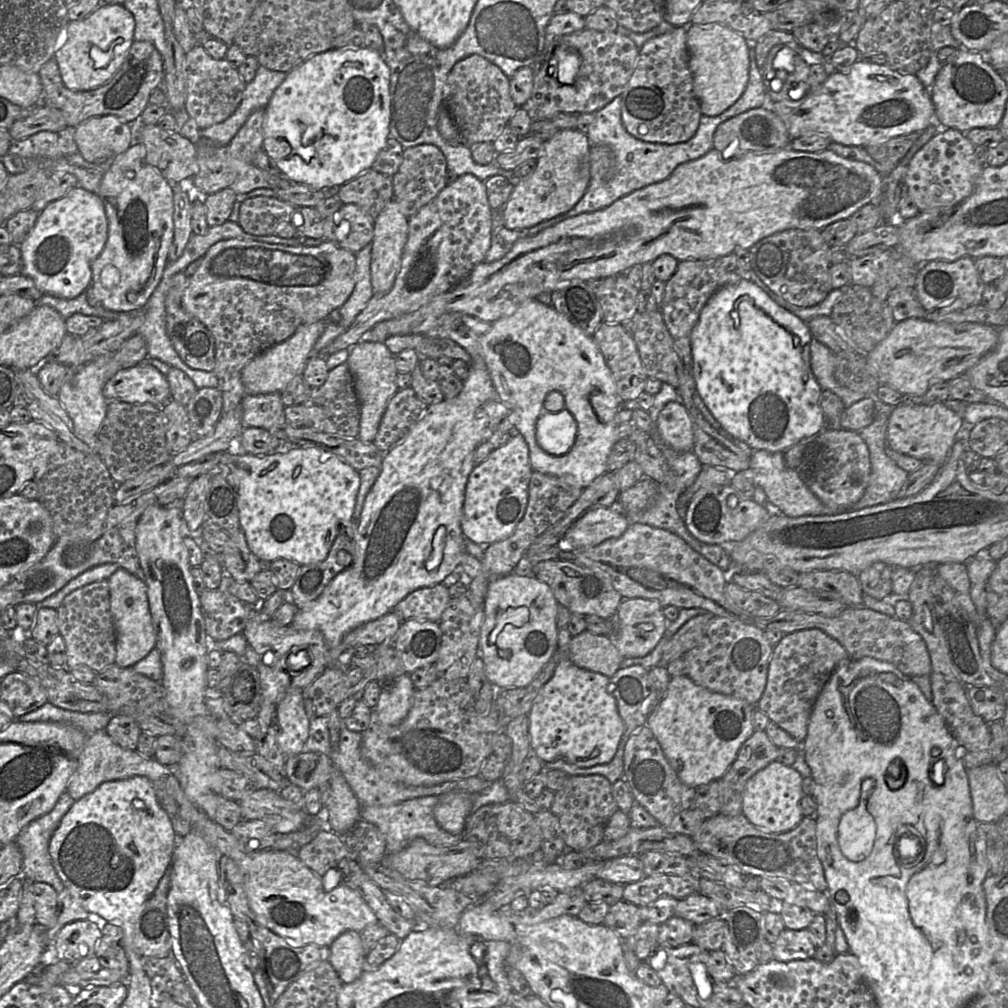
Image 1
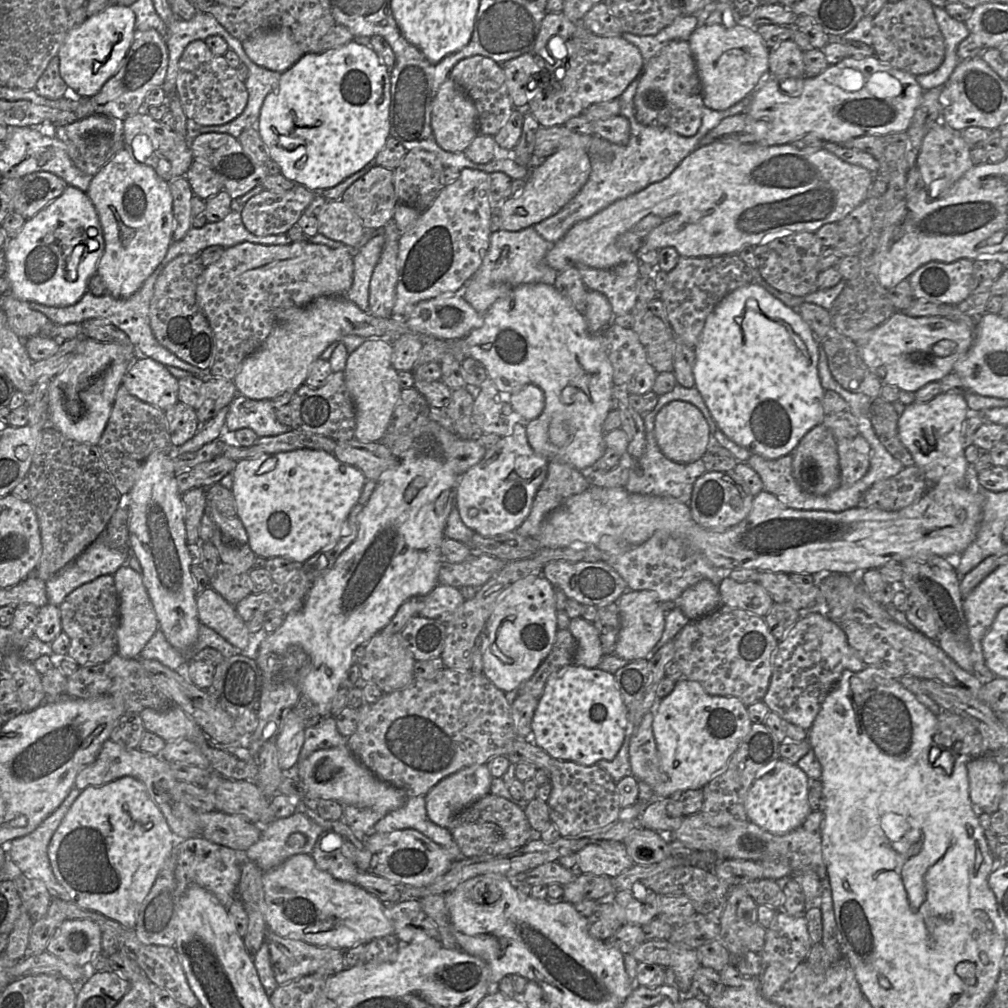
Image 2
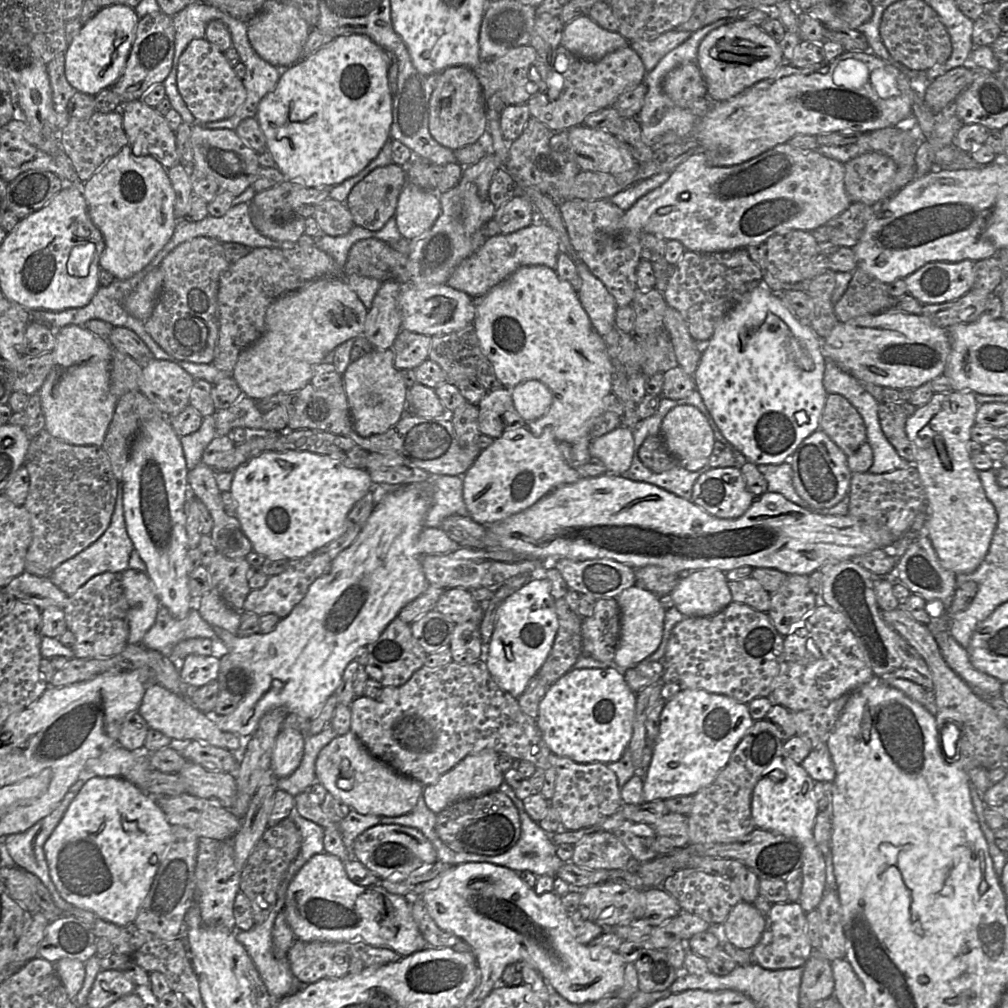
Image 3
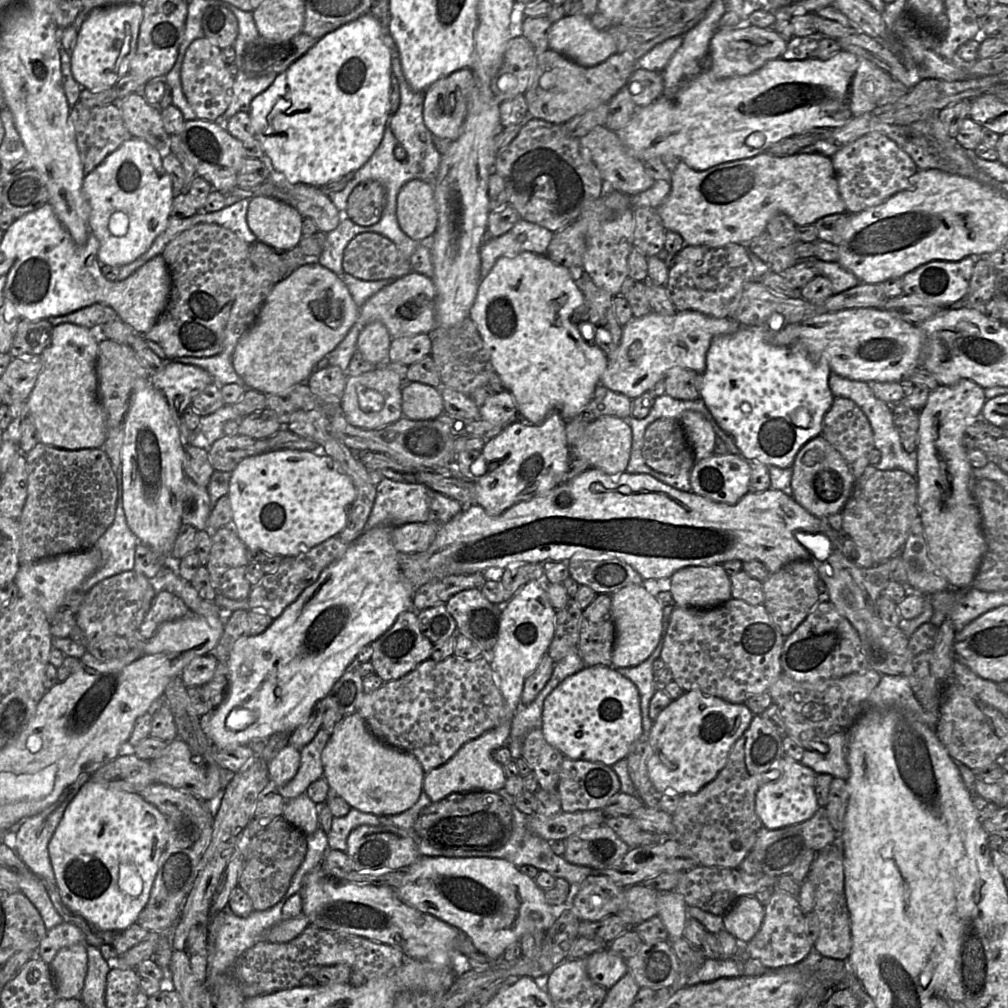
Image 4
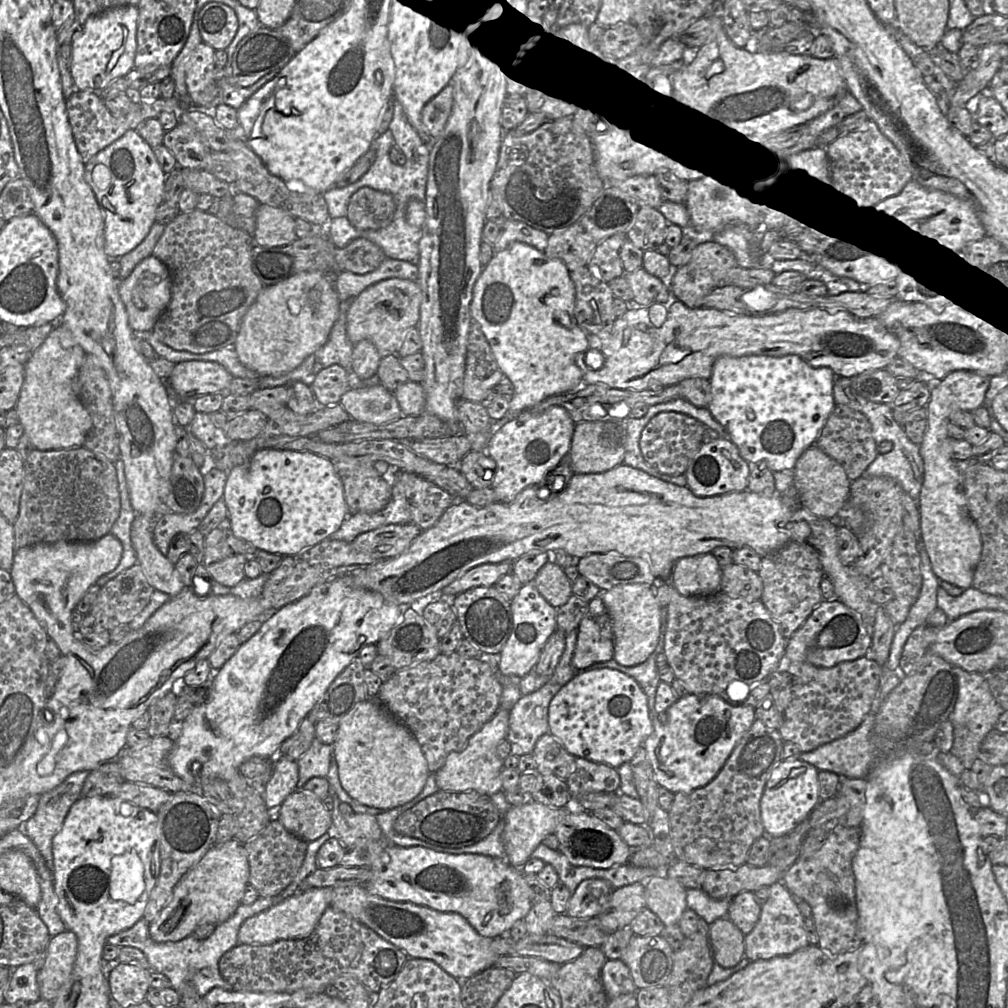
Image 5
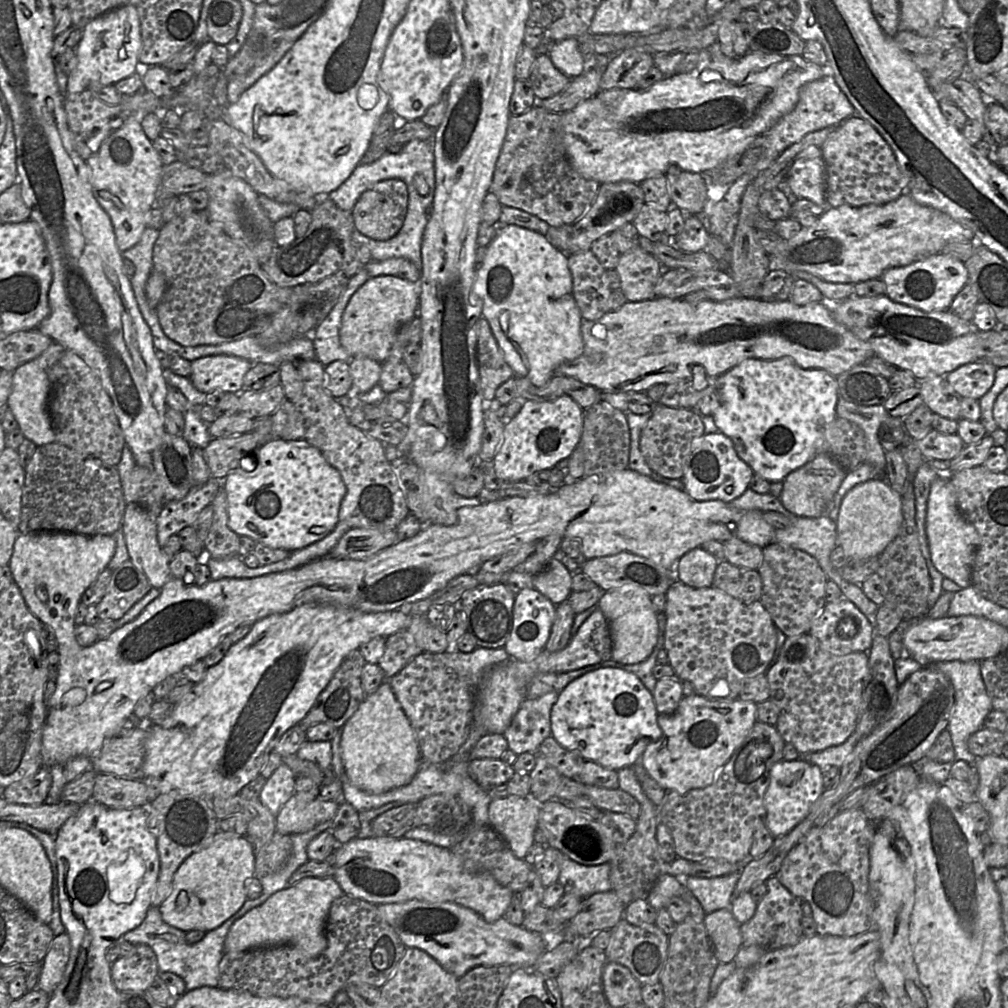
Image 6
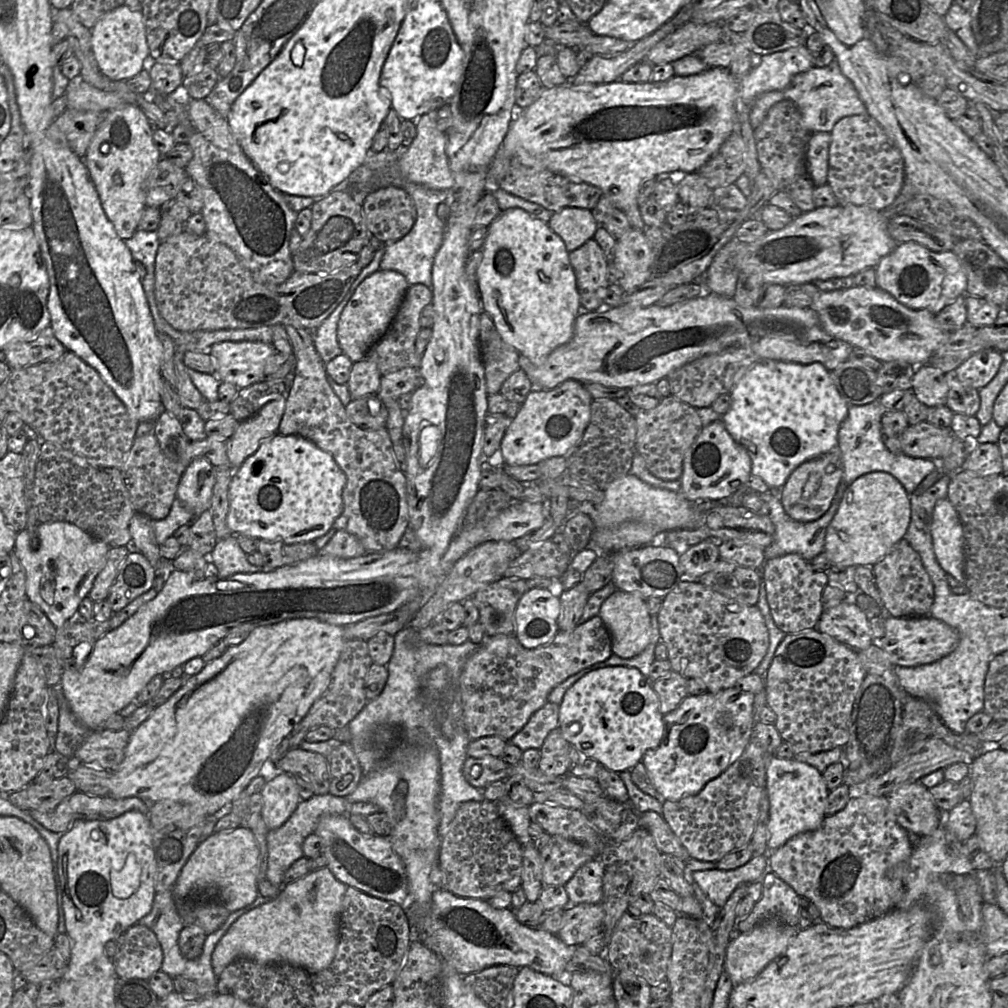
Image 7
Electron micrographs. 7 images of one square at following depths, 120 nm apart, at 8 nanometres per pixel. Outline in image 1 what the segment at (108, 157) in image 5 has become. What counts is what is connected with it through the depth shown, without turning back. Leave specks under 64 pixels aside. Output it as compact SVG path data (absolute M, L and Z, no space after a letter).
M142 143L117 155L106 167L98 196L102 199L108 219L106 245L92 265L92 288L101 306L114 312L141 309L159 285L168 264L169 250L174 238L174 192L172 184L146 161Z

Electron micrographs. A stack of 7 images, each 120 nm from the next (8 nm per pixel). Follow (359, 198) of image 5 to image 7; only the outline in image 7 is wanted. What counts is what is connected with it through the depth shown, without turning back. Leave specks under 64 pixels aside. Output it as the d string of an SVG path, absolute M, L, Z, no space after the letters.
M397 184L371 191L364 196L361 207L369 233L383 244L403 238L417 217L409 194Z

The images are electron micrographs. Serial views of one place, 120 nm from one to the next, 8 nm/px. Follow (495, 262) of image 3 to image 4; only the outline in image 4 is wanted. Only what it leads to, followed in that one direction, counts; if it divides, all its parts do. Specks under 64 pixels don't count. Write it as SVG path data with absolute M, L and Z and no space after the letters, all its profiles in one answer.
M521 219L509 232L482 245L481 281L501 257L516 257L522 252L546 255L553 236L547 228Z

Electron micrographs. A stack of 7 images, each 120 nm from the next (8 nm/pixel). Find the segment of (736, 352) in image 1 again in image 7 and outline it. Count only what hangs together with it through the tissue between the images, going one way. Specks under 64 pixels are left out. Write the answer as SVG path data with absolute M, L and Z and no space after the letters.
M760 359L742 375L730 394L732 397L730 408L721 416L721 420L732 438L748 451L751 458L751 474L764 480L769 488L782 487L789 475L800 464L816 456L836 449L838 444L839 428L848 415L848 403L843 399L836 388L831 372L819 362L800 364L771 359Z

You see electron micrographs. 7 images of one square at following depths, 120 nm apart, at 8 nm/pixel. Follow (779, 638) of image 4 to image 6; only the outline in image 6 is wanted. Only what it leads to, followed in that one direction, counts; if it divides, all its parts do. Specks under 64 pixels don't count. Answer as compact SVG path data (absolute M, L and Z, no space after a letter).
M678 580L669 586L665 595L664 649L669 665L678 679L692 683L697 695L736 700L745 680L766 673L774 656L777 636L772 618L759 600L744 604L717 588L692 588Z

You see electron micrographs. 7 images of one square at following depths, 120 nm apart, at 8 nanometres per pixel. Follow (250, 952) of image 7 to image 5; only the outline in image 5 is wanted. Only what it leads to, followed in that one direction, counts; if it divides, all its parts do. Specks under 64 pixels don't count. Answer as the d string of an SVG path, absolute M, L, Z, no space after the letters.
M311 888L285 898L279 904L247 918L238 931L240 944L272 944L280 940L296 940L310 936L326 908L330 906L333 889Z

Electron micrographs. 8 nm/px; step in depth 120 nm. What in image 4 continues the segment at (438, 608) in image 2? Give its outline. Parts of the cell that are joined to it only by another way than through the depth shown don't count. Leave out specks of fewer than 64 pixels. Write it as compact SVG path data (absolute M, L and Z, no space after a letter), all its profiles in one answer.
M471 588L453 595L445 606L456 621L457 633L473 641L483 652L492 651L499 636L503 605L491 603L479 588Z

